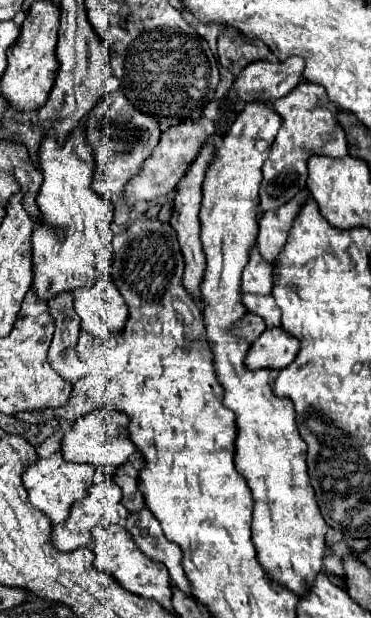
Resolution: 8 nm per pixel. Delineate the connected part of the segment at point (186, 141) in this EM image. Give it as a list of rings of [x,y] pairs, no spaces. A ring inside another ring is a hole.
[[[201,116],[199,120],[185,120],[185,122],[177,124],[177,126],[167,128],[161,134],[161,140],[159,140],[153,156],[147,158],[147,162],[143,164],[143,170],[135,178],[131,178],[131,182],[127,182],[125,194],[123,194],[127,204],[135,204],[139,200],[151,202],[151,200],[157,200],[159,196],[165,196],[165,194],[173,192],[177,188],[177,184],[181,182],[181,178],[187,174],[191,162],[197,158],[203,144],[213,134],[217,134],[217,126],[207,116]]]

